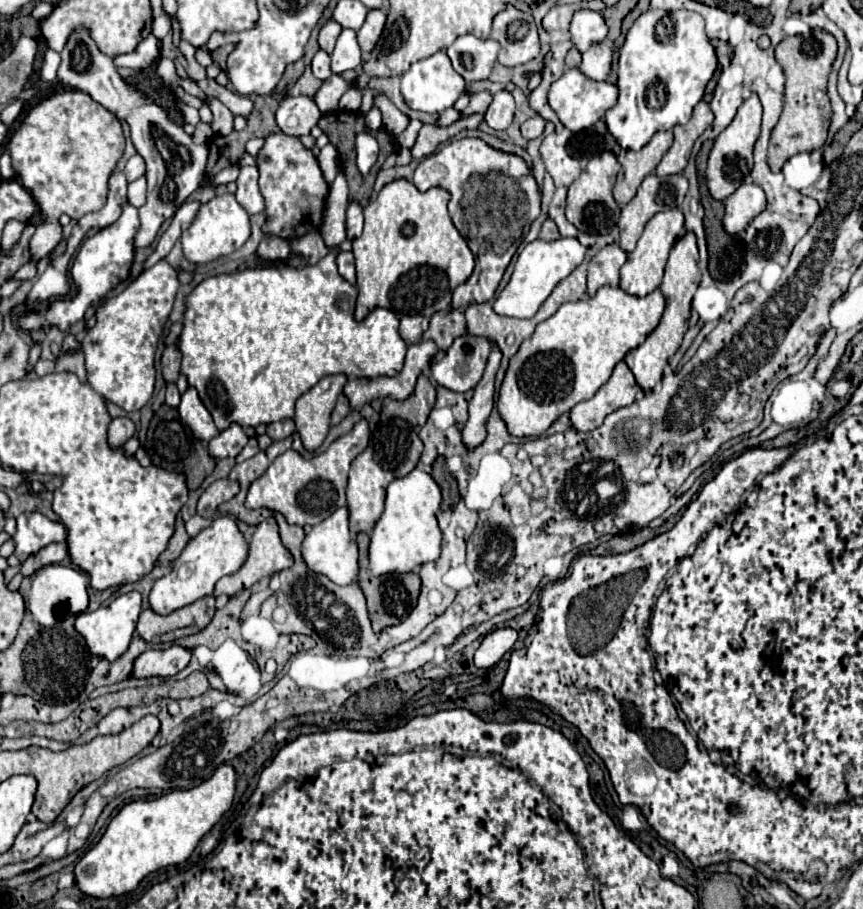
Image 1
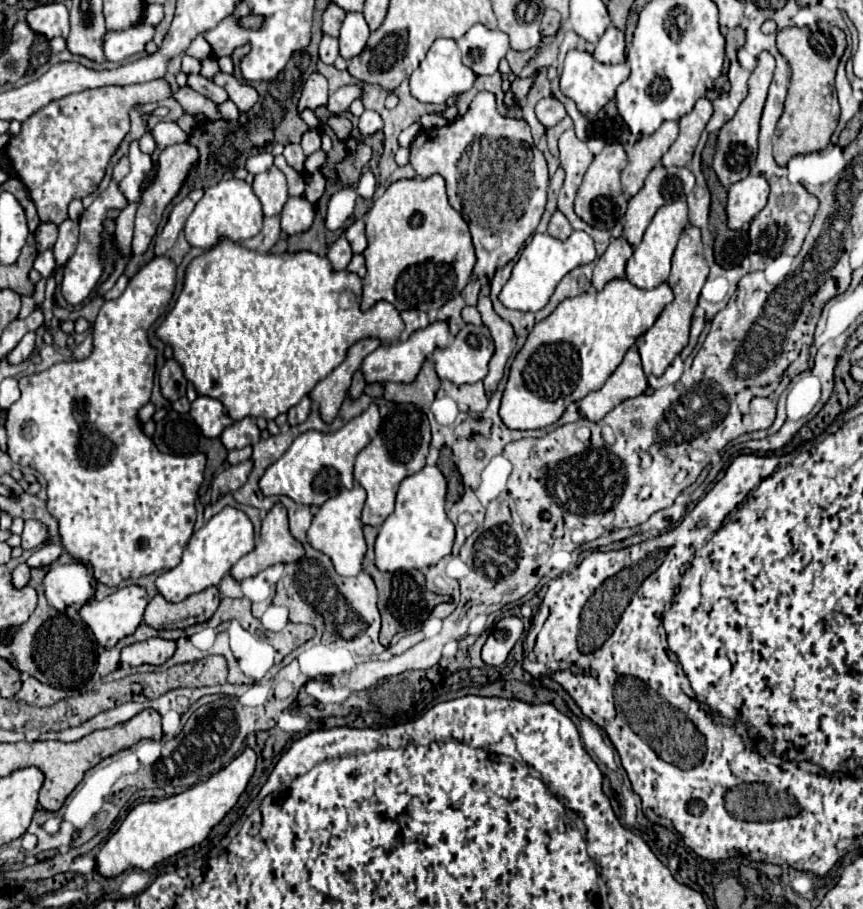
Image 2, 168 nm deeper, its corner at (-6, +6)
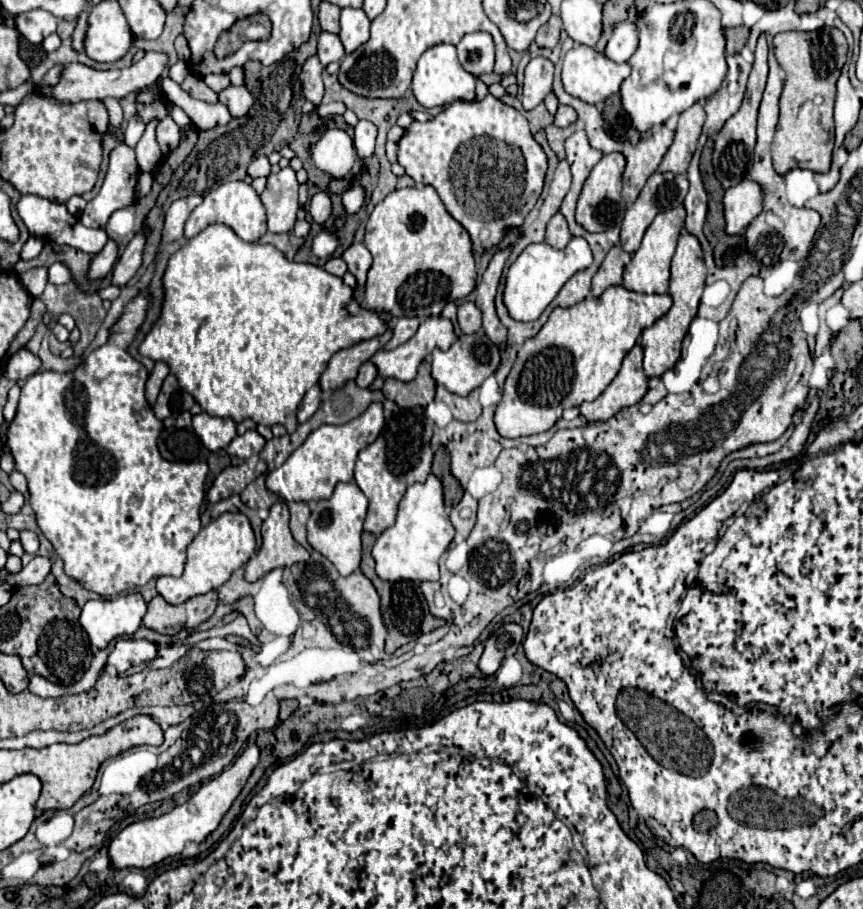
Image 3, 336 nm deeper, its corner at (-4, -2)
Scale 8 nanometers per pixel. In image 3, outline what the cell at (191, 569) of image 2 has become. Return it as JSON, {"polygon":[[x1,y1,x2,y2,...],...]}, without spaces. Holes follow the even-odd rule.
{"polygon":[[225,512,217,520,211,520,205,528,201,528,201,532,189,544,183,576,157,578,157,592,169,604,183,604,193,596,207,594,209,590,217,590,221,584,229,580,231,572,241,568,251,558,253,552,255,552,255,534,247,516]]}

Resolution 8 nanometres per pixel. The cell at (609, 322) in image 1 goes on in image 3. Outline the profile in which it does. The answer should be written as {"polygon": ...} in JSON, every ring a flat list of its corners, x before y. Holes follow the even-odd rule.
{"polygon":[[623,286,607,288,599,298,587,296,579,304,571,308,555,308,549,320,543,324,537,336,529,338,519,354,517,360,505,380,503,398,495,410,495,426,503,438,519,438,547,432,559,418,565,408,579,406,583,402,593,402,617,376,621,368,621,360,625,354,635,346,641,332,657,318,661,318,671,308,669,294,637,294]]}

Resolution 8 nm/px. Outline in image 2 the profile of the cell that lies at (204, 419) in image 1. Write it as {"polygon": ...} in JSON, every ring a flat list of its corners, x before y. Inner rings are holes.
{"polygon":[[199,396,191,404,191,418,197,422,201,432,207,438,219,438,221,432,233,424,233,420,227,416,223,404,209,396]]}

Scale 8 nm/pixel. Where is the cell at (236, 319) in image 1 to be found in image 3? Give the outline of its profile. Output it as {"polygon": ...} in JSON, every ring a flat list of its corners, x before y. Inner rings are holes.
{"polygon":[[211,224,209,228,205,228,201,234,197,234,193,240,185,242,185,246,181,250,177,250,167,264,165,270,165,304,161,310,159,320,155,322,153,330,145,336,145,340,139,346,139,352,151,360,161,360,169,366,171,374,177,376,179,384,183,390,187,390,203,408,203,412,211,414,211,416,229,416,233,418,237,424,243,422,245,418,251,418,255,424,263,424,263,426,273,426,273,424,285,424,285,418,289,414,293,414,299,406,299,402,303,400,305,392,309,388,313,388,323,370,327,368,327,362,331,360,331,356,343,348,349,348,361,340,369,340,373,336,385,334,387,332,387,324,385,320,373,312,373,310,363,310,357,300,355,300,355,292,351,286,347,286,339,276,333,276,329,272,325,272,321,266,315,264,307,264,307,262,291,262,287,260,275,246,271,244,251,244,251,242,243,242,229,226,225,224]]}

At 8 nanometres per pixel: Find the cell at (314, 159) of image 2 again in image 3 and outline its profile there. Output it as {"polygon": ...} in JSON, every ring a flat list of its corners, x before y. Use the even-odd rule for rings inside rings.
{"polygon":[[283,168,279,174,267,178,267,186,261,194,261,202,267,210,269,232,289,232,297,220,299,184,293,168]]}

